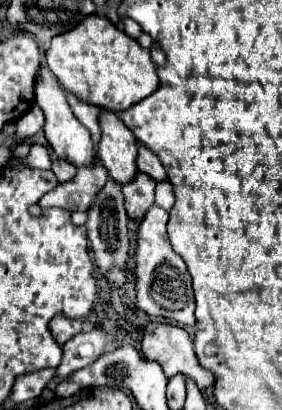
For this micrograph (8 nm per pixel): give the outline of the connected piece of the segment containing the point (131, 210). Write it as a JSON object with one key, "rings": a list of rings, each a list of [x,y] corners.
{"rings":[[[139,172],[137,178],[129,182],[129,186],[123,186],[123,194],[127,216],[141,222],[155,202],[155,182],[149,182],[149,178],[145,178],[145,174]]]}

